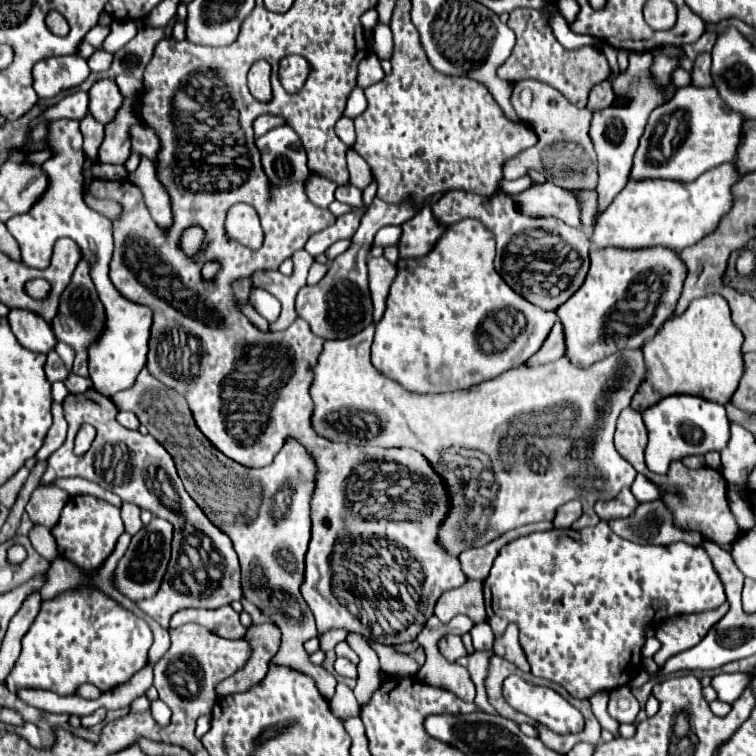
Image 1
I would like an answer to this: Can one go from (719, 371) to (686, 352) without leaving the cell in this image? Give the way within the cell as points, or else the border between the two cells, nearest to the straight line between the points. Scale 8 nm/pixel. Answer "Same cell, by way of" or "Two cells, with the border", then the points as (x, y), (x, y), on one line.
Same cell, by way of (715, 371)

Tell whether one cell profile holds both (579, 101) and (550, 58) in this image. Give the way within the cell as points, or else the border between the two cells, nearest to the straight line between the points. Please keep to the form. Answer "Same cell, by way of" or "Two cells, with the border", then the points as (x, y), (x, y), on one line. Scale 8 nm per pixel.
Same cell, by way of (566, 90)

